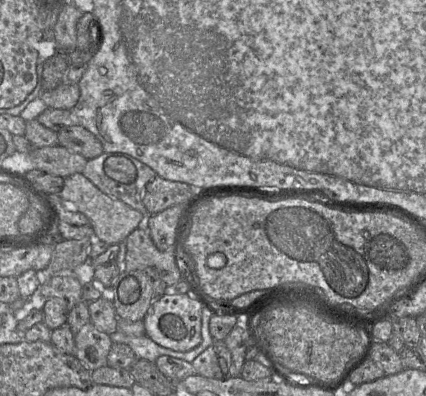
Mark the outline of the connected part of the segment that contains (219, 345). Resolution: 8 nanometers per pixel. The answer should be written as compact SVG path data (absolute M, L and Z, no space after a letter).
M224 340L214 341L192 361L196 374L217 380L230 378L231 364L231 353Z

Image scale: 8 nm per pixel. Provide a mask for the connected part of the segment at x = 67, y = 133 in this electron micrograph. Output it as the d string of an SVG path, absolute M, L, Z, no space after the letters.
M76 124L57 132L58 145L78 153L87 160L104 153L101 142L86 128Z

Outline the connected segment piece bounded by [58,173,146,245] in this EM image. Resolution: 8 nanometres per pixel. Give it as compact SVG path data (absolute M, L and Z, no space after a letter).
M75 173L64 178L63 188L58 195L89 219L95 240L101 240L108 245L124 242L130 233L143 226L146 219L140 211L103 193L83 173Z

